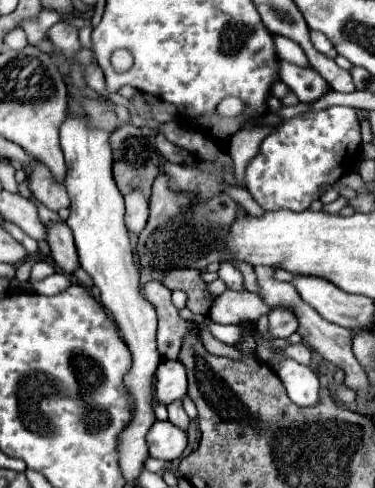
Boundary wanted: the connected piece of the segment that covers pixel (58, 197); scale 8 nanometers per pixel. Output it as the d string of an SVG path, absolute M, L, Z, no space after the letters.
M38 163L28 179L28 187L30 191L34 193L34 197L46 205L48 209L52 211L58 211L62 207L68 207L70 205L70 199L68 199L68 193L66 193L66 187L62 181L58 181L52 171Z

